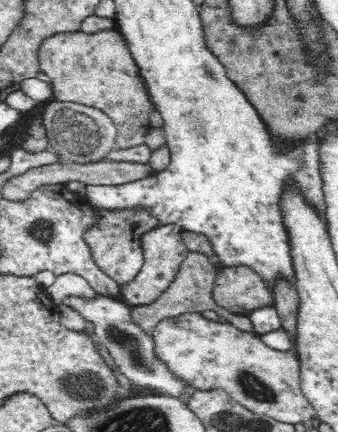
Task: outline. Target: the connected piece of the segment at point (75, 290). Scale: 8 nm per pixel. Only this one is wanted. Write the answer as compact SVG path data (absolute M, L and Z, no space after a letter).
M60 274L54 283L45 289L45 296L56 306L62 304L62 300L71 296L78 296L84 300L96 300L98 293L81 276L77 274Z

